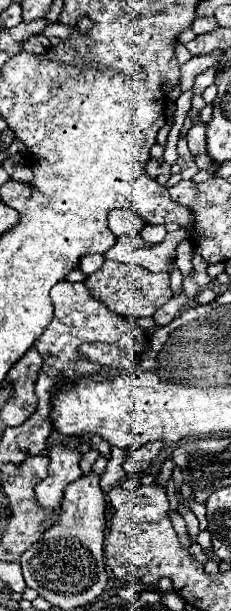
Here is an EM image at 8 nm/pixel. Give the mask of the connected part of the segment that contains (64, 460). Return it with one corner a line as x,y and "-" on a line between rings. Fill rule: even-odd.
54,446
50,450
48,478
42,480
34,490
40,508
52,512
60,506
66,486
82,476
78,462
80,462
80,454
74,450
68,450
64,446

